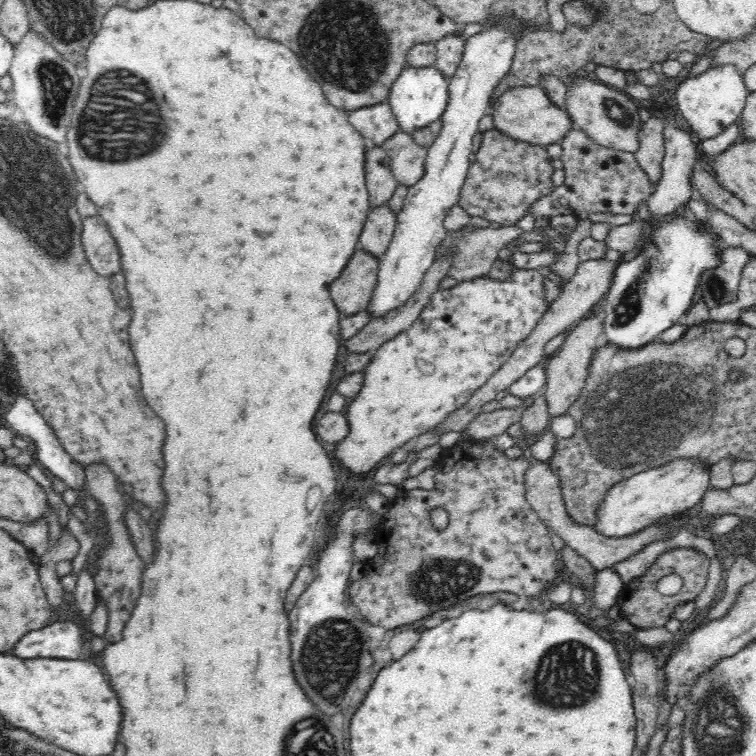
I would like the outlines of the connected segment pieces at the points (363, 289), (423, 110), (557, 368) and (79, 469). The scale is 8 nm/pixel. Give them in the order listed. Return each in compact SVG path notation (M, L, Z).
M358 246L353 251L348 264L342 269L342 274L340 274L340 276L332 282L332 286L330 286L332 298L334 298L336 307L338 307L341 315L351 315L369 306L378 283L379 264L379 257L370 253L370 251L366 251L364 248Z
M404 64L401 68L400 74L391 85L392 88L390 90L388 102L392 111L394 111L394 115L396 115L396 120L398 121L400 128L408 134L422 125L439 119L440 115L444 112L444 108L446 108L446 104L448 104L448 79L444 76L444 73L433 64L418 65L417 67Z
M597 307L590 310L586 316L582 317L571 328L568 328L568 336L564 338L562 346L558 348L558 352L545 360L546 384L544 391L546 402L548 403L548 411L551 418L564 415L567 408L580 396L588 378L590 362L594 352L601 346L603 334L603 317L602 311Z
M17 395L14 404L12 404L5 416L10 422L10 426L17 430L18 435L29 437L36 443L36 447L38 447L38 458L40 459L42 466L50 472L50 475L60 478L67 487L81 488L84 486L85 473L83 466L74 461L74 458L72 458L68 452L64 451L64 448L60 445L51 426L45 422L39 412L35 409L33 402L26 395Z

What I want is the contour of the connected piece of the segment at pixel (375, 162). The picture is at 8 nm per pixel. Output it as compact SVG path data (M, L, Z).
M381 146L364 147L364 176L370 206L386 203L398 184L390 157Z

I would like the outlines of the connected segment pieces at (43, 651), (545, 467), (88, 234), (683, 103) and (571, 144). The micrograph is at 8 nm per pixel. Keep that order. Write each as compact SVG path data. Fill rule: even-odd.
M53 619L40 630L31 630L16 642L13 652L22 658L56 657L80 659L84 640L78 624Z
M530 457L528 460L530 464L528 464L528 468L526 468L523 476L525 480L526 501L550 530L558 534L566 544L578 551L580 555L584 555L598 572L604 570L604 567L614 565L642 550L644 546L648 546L652 541L665 539L670 536L670 532L672 532L672 524L670 522L668 524L652 524L646 530L642 530L638 534L632 534L632 537L624 538L609 537L598 533L593 527L575 524L567 516L567 512L565 512L566 507L564 507L564 499L562 499L561 495L561 482L559 481L559 477L552 471L548 463L534 457Z
M98 214L84 217L82 220L82 248L88 256L88 262L98 274L114 274L120 270L120 256L114 244L114 238L106 230L106 223Z
M722 63L721 65L711 65L708 70L684 78L676 88L673 96L676 98L678 110L687 120L692 135L696 140L706 140L717 136L732 123L740 121L746 98L748 98L748 88L743 79L740 69L734 63Z
M571 129L558 140L562 145L562 169L553 189L531 202L525 214L534 218L556 215L574 215L586 220L592 214L631 214L644 202L654 189L650 175L640 168L634 153L596 144L582 129Z

